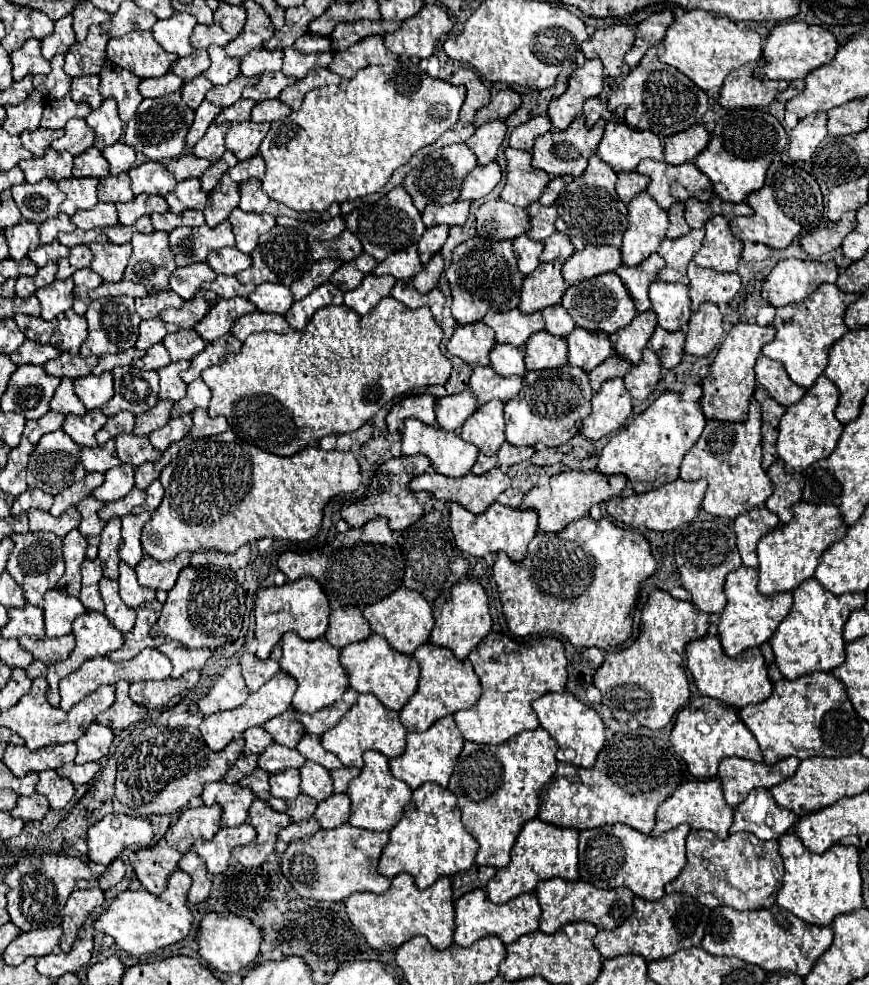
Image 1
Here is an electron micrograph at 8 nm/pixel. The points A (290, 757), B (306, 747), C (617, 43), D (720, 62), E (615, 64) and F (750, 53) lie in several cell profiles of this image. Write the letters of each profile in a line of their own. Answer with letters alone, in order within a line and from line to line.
A
B
C E
D F

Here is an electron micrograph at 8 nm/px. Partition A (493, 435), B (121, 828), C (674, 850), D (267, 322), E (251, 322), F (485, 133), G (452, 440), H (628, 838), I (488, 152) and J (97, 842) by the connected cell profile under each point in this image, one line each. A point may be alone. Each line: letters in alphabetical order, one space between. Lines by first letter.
A
B J
C H
D E
F I
G

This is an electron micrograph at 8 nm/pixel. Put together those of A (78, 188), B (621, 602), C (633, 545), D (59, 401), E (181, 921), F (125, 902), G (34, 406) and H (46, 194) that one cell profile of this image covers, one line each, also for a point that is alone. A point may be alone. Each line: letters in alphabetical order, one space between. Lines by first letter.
A
B C
D
E F
G
H

